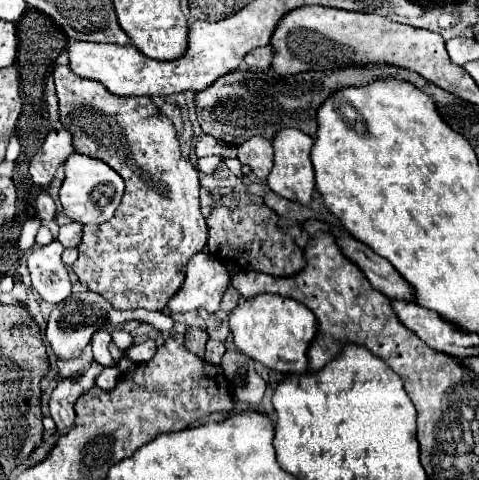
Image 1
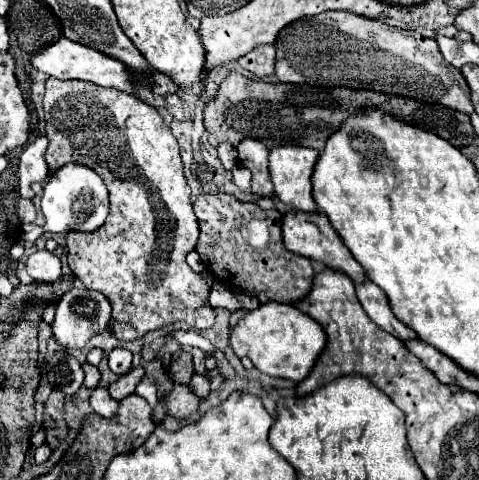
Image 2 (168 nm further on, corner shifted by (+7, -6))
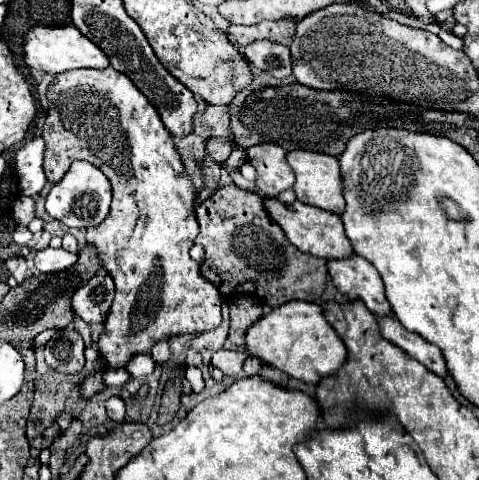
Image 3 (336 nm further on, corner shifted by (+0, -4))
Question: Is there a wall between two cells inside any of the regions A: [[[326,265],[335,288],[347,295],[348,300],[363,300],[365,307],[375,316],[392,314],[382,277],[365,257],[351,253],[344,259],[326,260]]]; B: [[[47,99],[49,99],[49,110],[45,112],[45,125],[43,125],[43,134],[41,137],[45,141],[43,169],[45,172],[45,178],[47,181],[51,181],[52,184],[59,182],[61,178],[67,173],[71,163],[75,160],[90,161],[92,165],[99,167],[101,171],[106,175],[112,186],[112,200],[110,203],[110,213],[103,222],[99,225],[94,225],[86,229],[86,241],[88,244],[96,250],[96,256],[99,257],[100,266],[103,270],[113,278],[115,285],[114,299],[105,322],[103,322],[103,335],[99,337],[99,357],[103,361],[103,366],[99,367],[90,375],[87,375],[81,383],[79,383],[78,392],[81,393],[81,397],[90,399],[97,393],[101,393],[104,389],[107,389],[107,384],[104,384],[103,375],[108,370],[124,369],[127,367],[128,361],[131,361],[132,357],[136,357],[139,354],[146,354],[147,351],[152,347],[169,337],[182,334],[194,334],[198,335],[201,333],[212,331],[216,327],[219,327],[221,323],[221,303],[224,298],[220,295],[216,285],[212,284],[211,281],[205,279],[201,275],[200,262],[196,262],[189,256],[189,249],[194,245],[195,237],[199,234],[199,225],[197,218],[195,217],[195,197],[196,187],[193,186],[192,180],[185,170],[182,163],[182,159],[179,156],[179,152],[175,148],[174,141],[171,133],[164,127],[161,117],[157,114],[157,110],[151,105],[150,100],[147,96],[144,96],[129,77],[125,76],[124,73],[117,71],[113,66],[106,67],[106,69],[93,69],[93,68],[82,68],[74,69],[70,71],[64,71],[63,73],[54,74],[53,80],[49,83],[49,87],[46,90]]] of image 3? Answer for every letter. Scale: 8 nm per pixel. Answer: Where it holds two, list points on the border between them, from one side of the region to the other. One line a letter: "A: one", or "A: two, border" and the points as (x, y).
A: one
B: one

